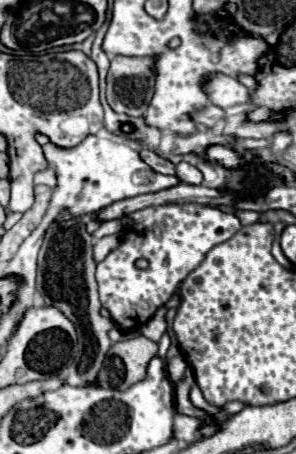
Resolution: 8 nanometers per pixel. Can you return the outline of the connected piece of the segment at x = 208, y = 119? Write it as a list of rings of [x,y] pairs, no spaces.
[[[209,104],[209,106],[201,108],[201,110],[195,110],[195,112],[191,114],[191,118],[193,118],[195,124],[201,124],[201,126],[213,126],[217,120],[223,118],[223,110],[217,108],[217,106],[213,106],[213,104]]]

